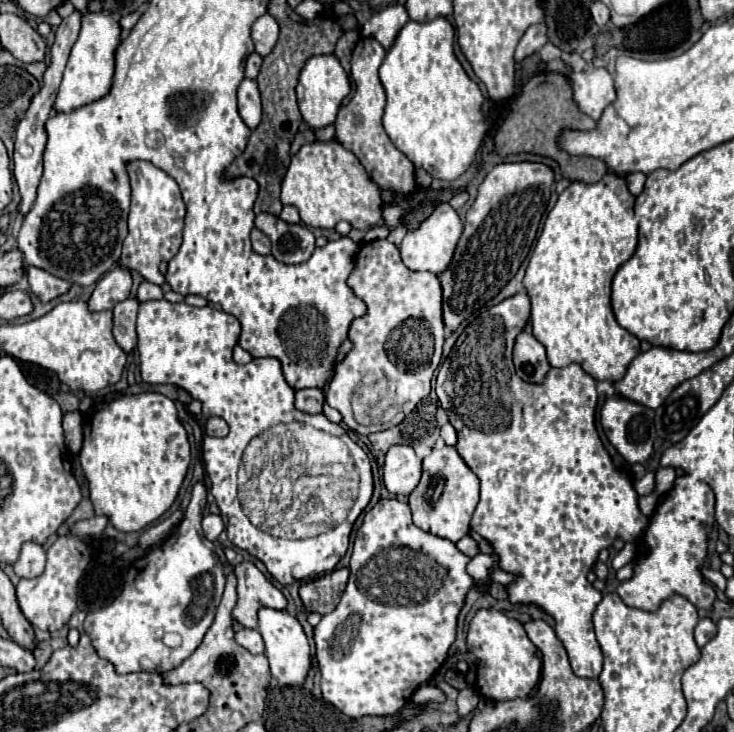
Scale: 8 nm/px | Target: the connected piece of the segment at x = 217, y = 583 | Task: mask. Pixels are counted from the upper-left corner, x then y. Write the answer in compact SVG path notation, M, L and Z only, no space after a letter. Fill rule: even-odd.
M200 481L194 485L184 519L174 533L130 565L122 593L116 595L112 603L86 615L84 631L90 635L96 653L102 659L108 659L118 673L166 673L176 669L196 651L214 623L226 585L226 571L214 543L202 533L200 521L204 507L206 487ZM172 631L182 637L178 647L164 645L164 635Z

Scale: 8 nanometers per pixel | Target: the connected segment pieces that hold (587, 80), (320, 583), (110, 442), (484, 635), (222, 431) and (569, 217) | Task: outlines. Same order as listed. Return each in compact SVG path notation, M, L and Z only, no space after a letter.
M604 67L572 73L572 89L574 89L574 101L578 101L578 107L592 119L598 119L602 109L614 103L614 97L616 97L614 79Z
M336 569L324 577L304 583L300 587L300 597L306 611L316 611L320 615L332 613L344 593L348 575L348 569Z
M154 391L122 395L112 401L92 405L84 417L84 443L80 449L80 463L88 479L90 499L96 515L110 517L110 523L124 533L148 527L170 509L190 465L188 433L178 419L174 401Z
M480 609L468 625L466 645L478 659L476 687L480 695L494 701L528 697L530 691L538 685L540 669L542 669L540 657L536 657L538 649L528 639L522 623L506 617L502 611Z
M210 417L210 419L208 419L208 425L206 425L206 433L212 435L212 437L226 437L228 425L226 425L226 421L220 419L220 417Z
M606 173L604 179L600 179L598 183L580 183L580 181L574 181L570 183L570 187L566 187L560 195L558 195L558 201L556 205L552 207L552 211L548 213L546 221L544 221L544 229L540 233L540 239L536 241L536 247L530 255L530 261L528 261L528 267L526 267L526 275L524 275L524 287L526 287L526 293L530 297L530 323L532 323L532 333L534 337L546 347L546 355L548 355L548 363L552 367L566 367L570 363L578 363L590 377L594 377L596 381L610 381L610 383L616 383L620 381L624 375L626 375L626 367L632 363L632 359L640 353L640 339L634 337L632 333L628 333L624 327L618 325L614 313L612 313L612 305L610 305L610 285L612 285L612 277L614 273L618 271L618 267L622 263L626 263L634 251L636 251L636 245L638 245L638 223L634 219L634 195L628 191L626 187L626 179L616 175L616 173Z

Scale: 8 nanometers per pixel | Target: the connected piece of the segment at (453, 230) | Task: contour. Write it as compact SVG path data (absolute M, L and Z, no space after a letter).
M438 203L436 209L418 225L416 231L408 231L406 237L400 243L402 261L412 271L430 271L434 275L440 275L446 271L446 265L450 265L450 257L454 255L456 243L462 235L462 221L458 213L450 207L450 203Z

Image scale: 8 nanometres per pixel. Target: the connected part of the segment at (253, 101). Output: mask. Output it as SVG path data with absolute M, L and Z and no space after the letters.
M244 79L238 87L238 111L244 123L254 129L260 123L262 107L260 107L260 93L254 79Z

